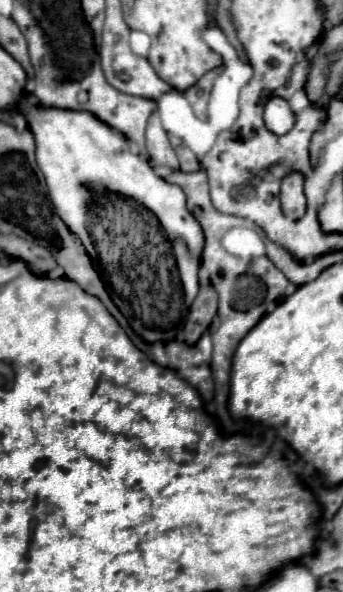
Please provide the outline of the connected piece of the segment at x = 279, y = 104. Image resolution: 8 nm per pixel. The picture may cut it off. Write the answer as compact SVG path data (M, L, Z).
M272 97L264 107L264 123L272 133L286 133L294 127L296 115L282 97Z

